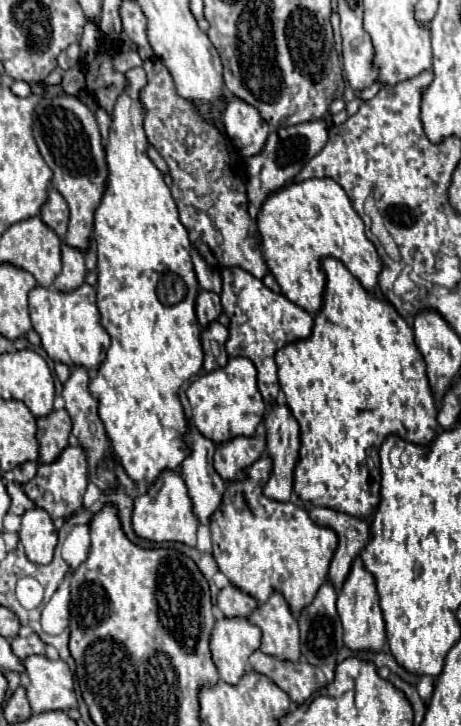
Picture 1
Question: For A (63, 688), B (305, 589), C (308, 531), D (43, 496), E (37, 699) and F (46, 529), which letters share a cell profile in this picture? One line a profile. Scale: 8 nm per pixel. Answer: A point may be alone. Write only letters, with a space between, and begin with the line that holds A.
A E
B C
D
F

